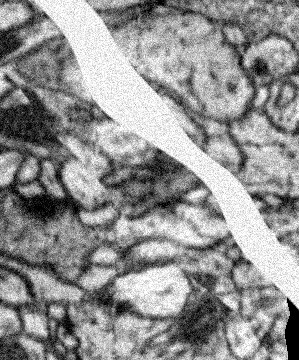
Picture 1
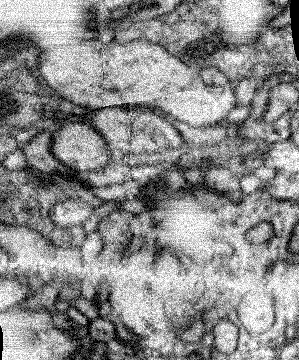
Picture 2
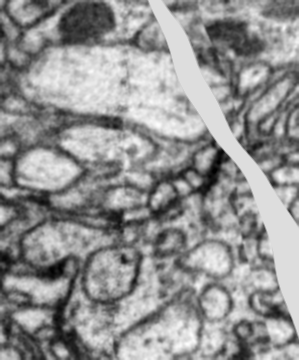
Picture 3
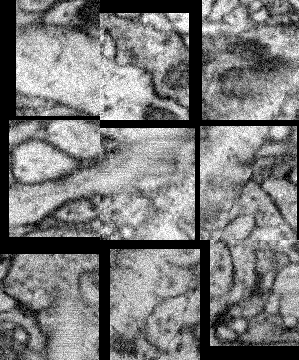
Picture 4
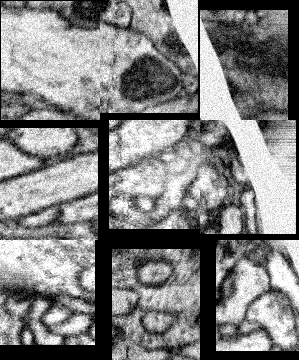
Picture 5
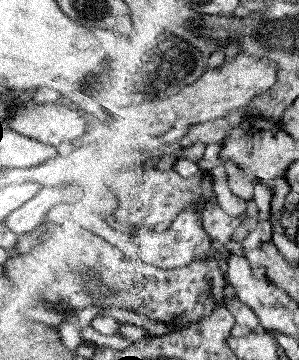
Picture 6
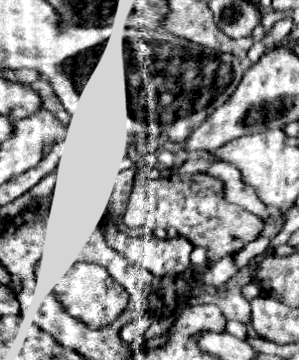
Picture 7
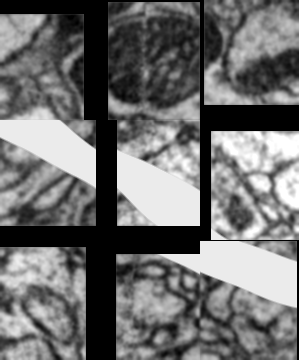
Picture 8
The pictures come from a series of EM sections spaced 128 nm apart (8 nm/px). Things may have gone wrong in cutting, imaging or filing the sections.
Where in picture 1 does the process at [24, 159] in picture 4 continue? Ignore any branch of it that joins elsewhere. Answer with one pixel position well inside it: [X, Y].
[87, 182]

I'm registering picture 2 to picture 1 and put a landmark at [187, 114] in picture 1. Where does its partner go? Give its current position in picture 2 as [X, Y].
[194, 130]

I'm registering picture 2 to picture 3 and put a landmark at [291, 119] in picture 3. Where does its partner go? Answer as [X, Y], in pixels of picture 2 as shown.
[289, 129]

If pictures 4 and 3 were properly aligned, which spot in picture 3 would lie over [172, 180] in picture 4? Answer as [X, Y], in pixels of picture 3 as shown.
[184, 163]

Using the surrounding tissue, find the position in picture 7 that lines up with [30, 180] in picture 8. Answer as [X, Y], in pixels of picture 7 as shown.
[30, 164]

